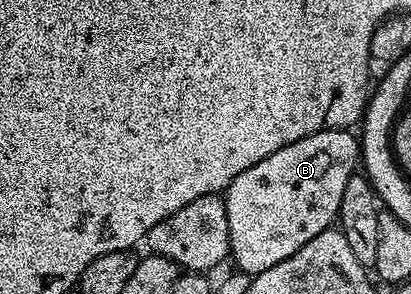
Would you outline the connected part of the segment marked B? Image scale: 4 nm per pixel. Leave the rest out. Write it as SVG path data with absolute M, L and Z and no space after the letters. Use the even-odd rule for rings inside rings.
M331 128L274 150L270 158L242 170L223 193L230 230L230 260L241 272L265 272L290 258L310 238L333 227L340 215L346 182L361 159L361 145L348 130Z

